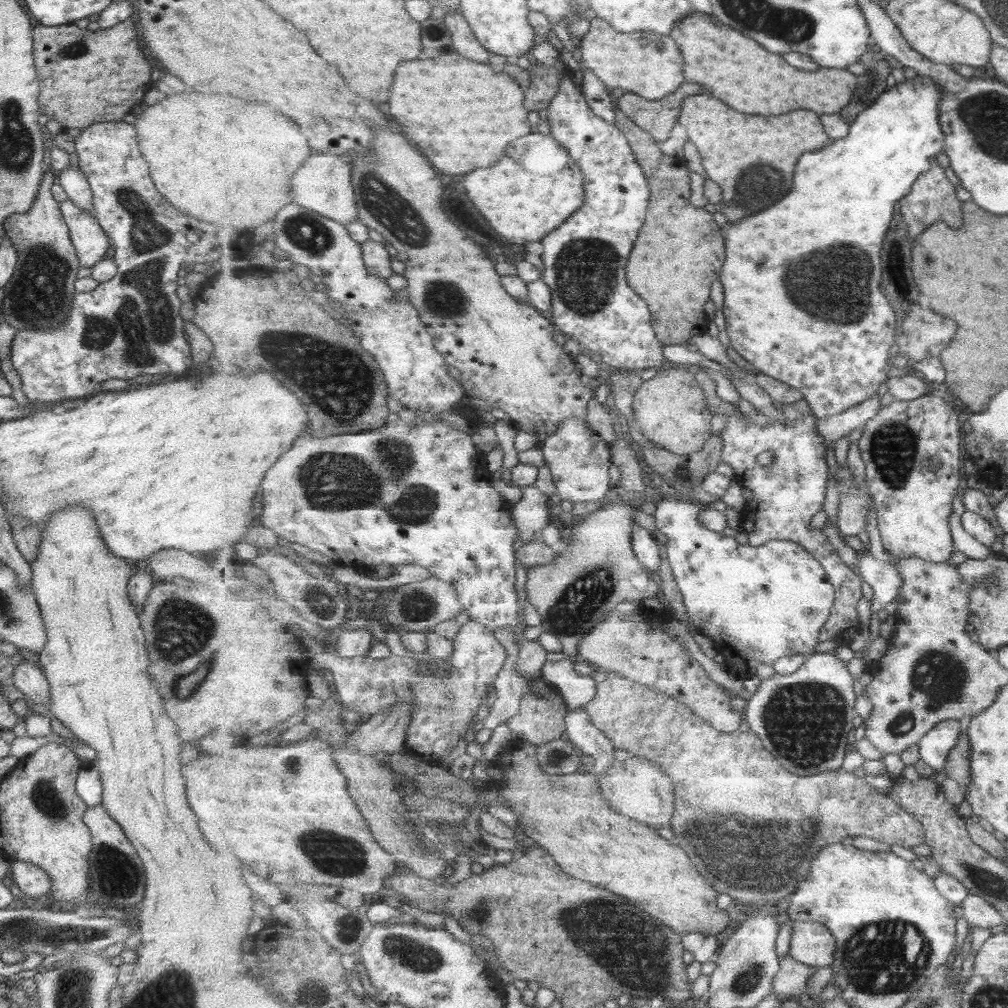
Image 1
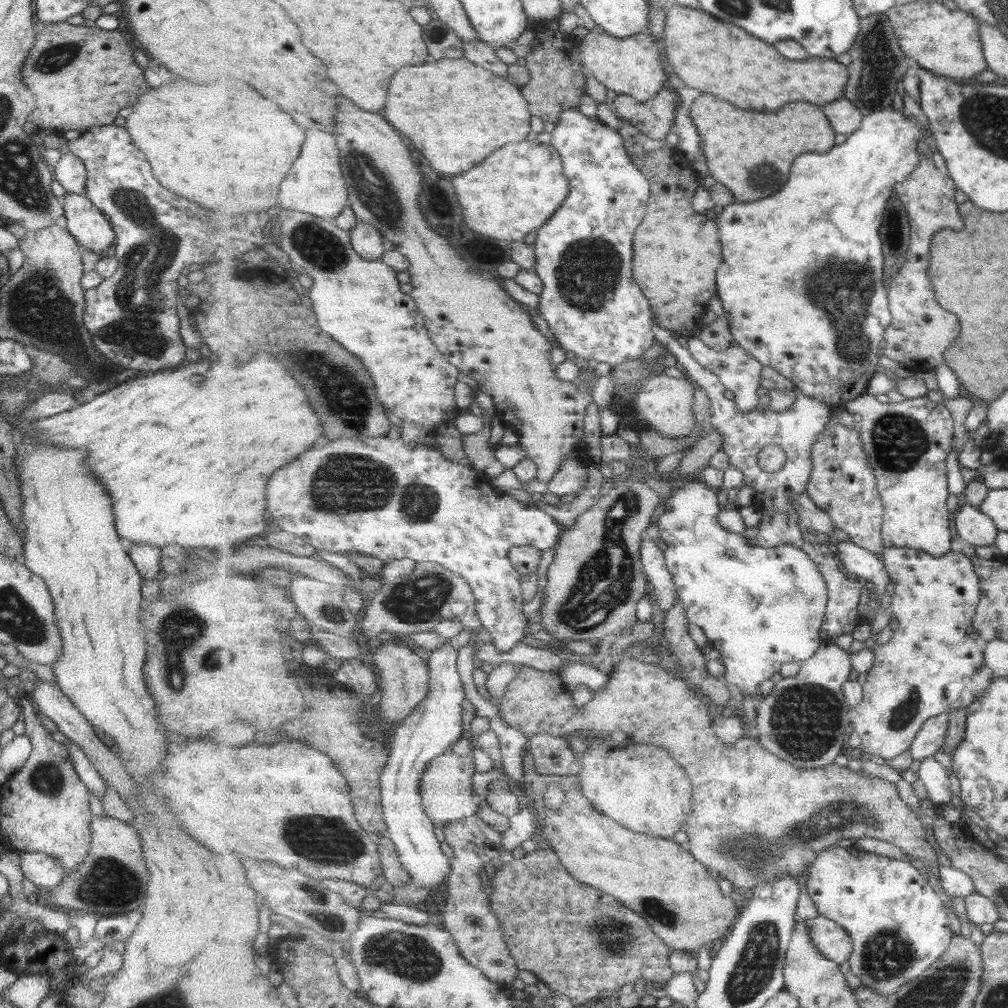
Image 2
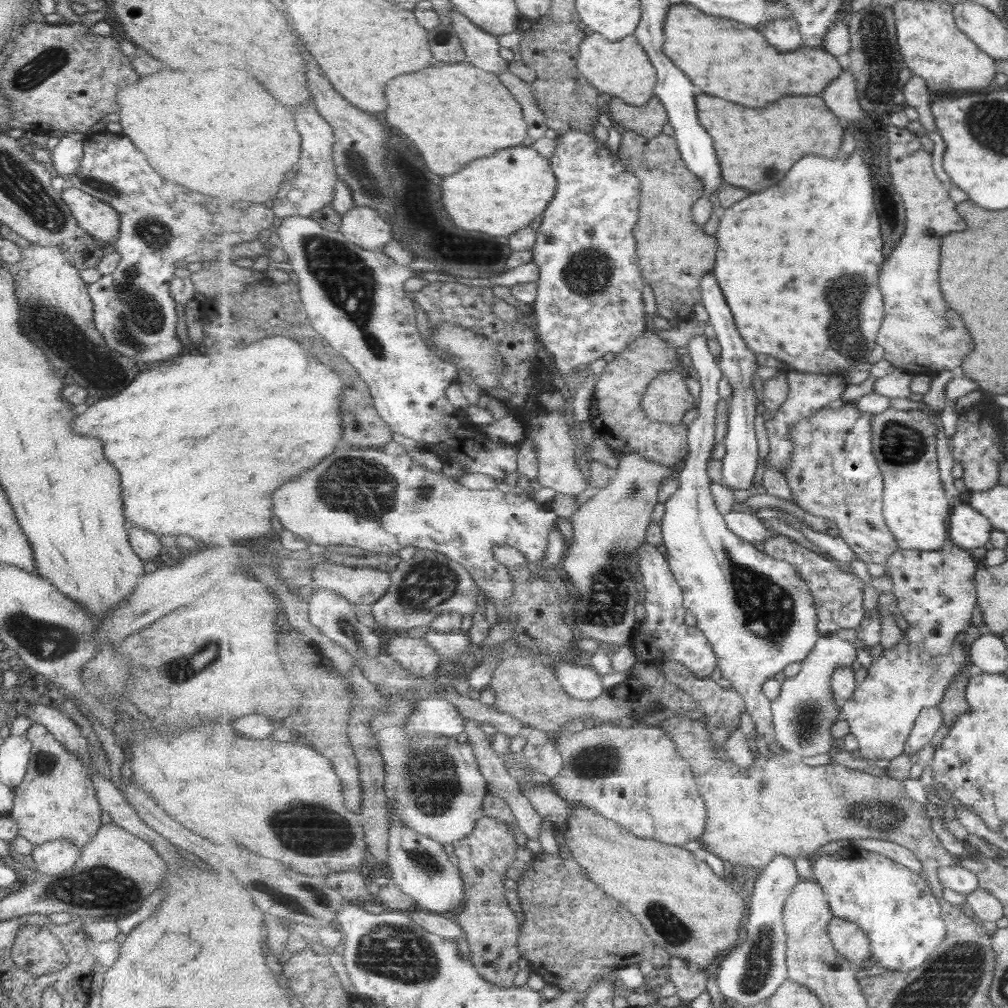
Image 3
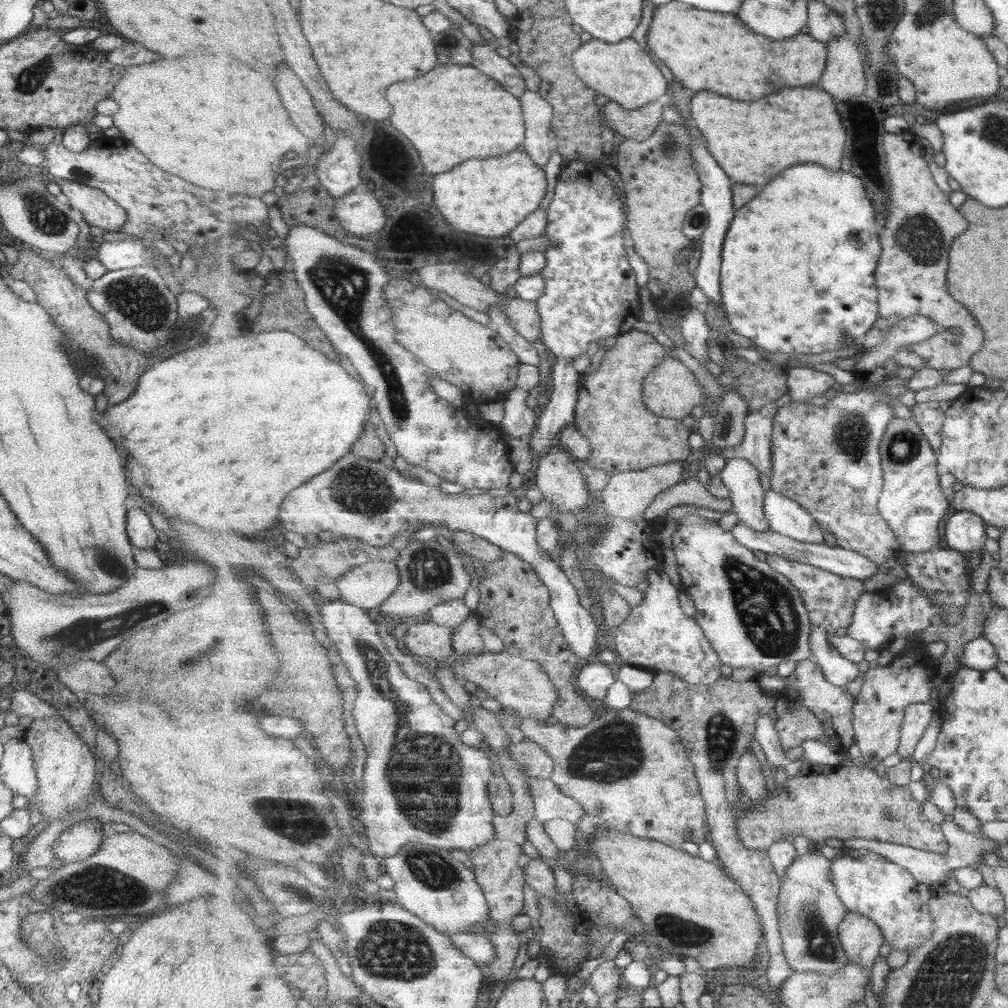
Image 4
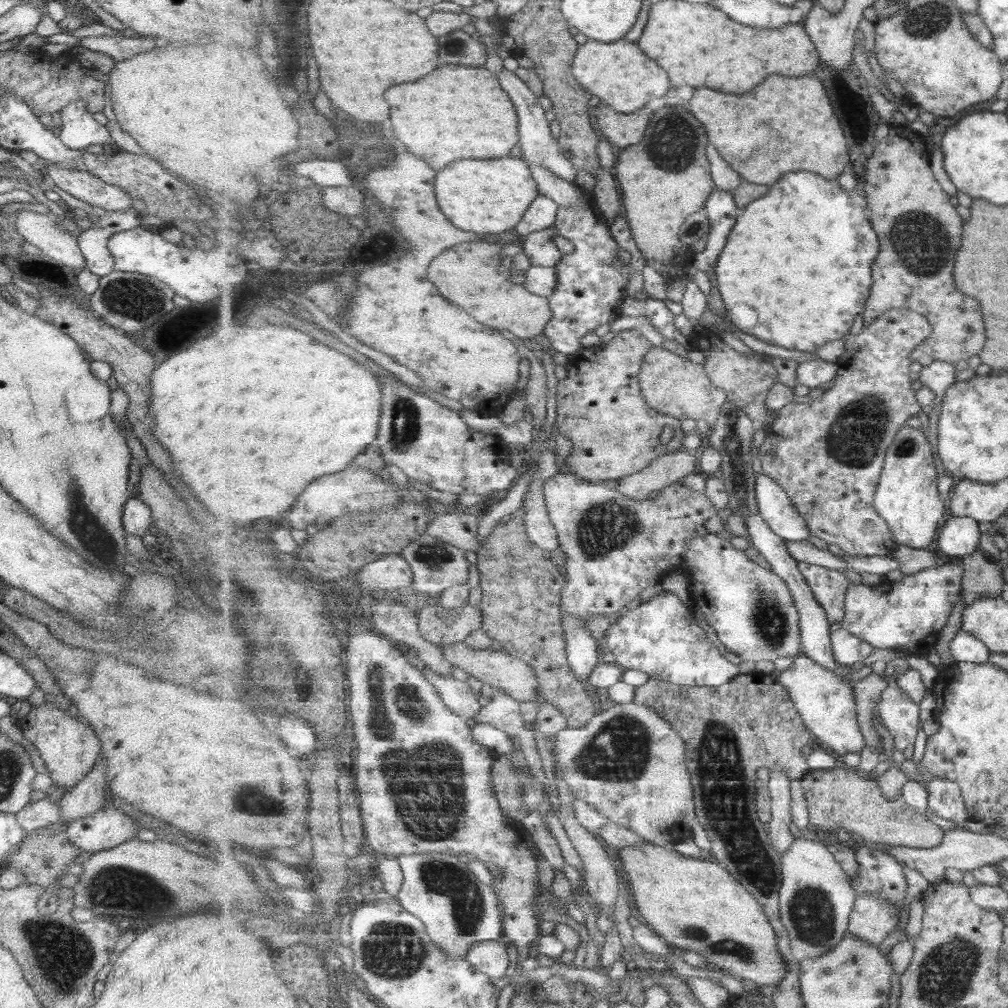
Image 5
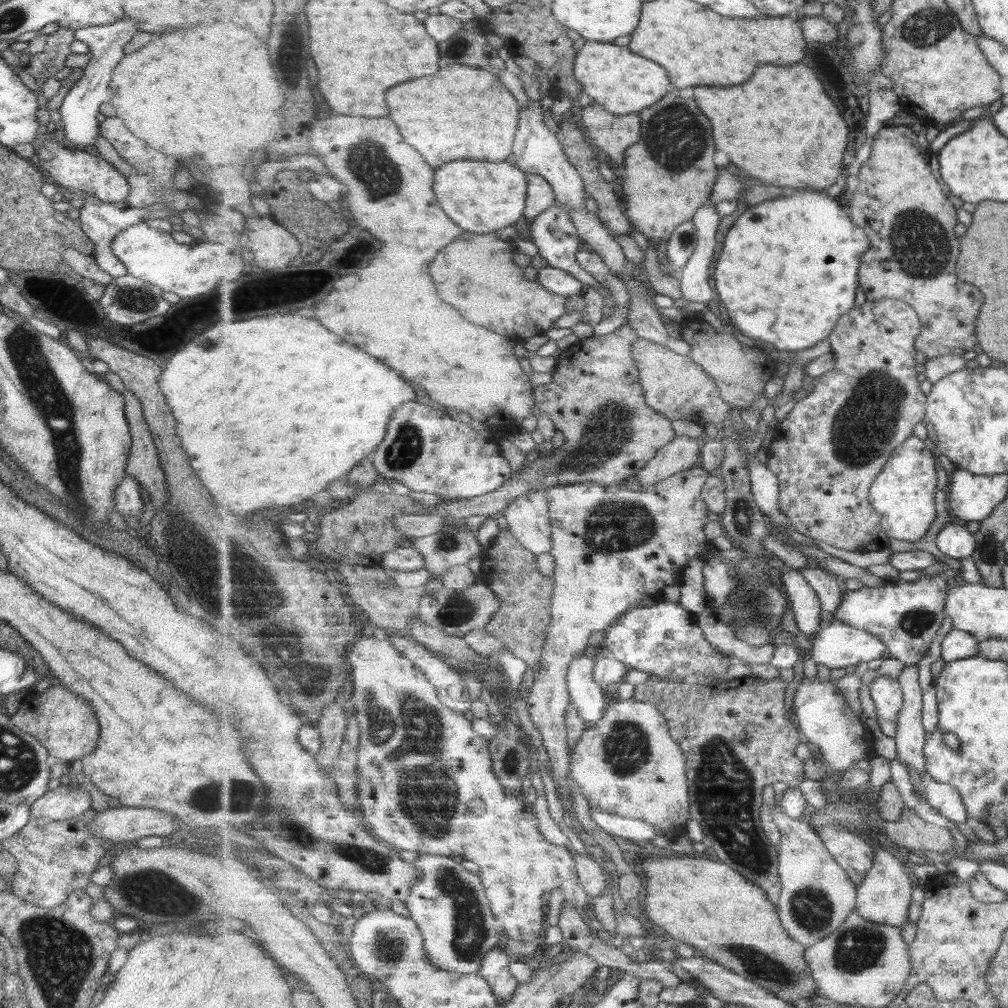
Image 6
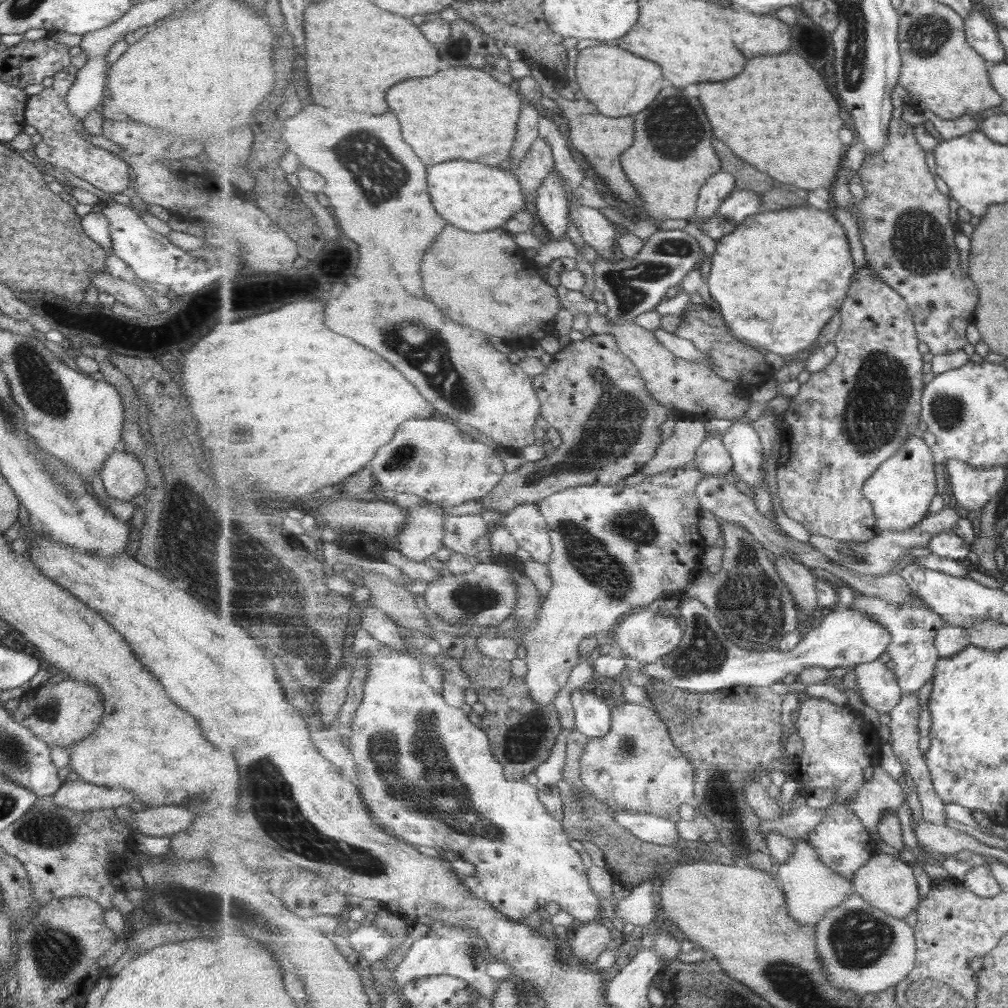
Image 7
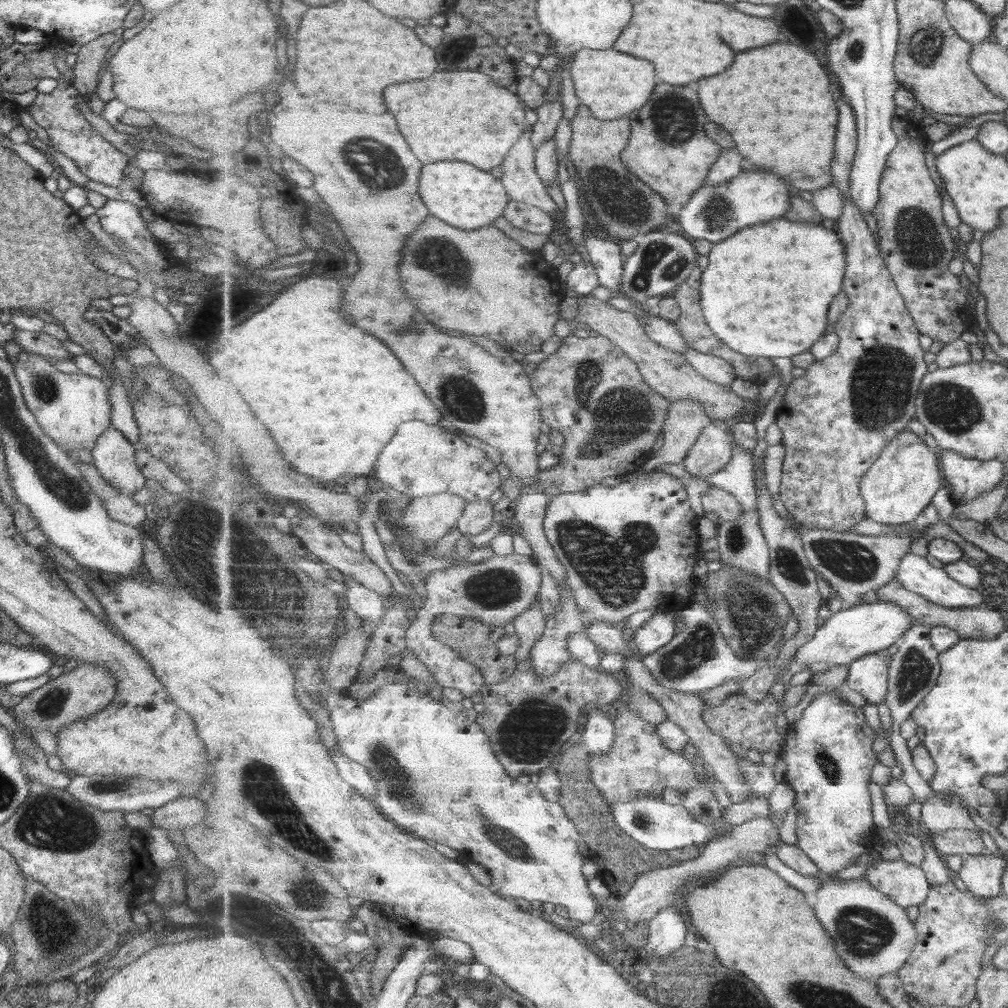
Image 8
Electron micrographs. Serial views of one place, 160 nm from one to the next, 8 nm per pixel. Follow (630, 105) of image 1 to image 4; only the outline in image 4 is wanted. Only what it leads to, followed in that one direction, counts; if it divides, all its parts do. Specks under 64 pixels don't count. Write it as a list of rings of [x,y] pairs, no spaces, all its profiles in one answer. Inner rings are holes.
[[[609,100],[601,106],[604,124],[627,139],[647,140],[663,120],[664,100],[649,103],[645,107],[626,109]]]

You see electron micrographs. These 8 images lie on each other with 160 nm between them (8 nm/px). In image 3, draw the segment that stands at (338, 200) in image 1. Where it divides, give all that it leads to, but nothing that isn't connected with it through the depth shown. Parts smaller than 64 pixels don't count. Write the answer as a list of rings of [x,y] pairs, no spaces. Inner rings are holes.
[[[313,104],[307,108],[299,108],[297,112],[299,132],[302,134],[302,152],[299,166],[294,168],[294,179],[282,184],[272,209],[279,221],[291,216],[311,217],[313,213],[332,204],[335,198],[335,187],[338,179],[336,166],[333,160],[336,136],[334,128],[317,112]]]

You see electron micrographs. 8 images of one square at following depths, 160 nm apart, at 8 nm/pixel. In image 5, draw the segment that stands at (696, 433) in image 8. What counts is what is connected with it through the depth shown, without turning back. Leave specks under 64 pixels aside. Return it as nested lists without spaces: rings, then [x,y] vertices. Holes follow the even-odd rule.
[[[681,448],[675,453],[659,457],[645,470],[619,480],[615,488],[631,499],[648,500],[652,495],[693,474],[699,462],[699,452],[687,452]]]

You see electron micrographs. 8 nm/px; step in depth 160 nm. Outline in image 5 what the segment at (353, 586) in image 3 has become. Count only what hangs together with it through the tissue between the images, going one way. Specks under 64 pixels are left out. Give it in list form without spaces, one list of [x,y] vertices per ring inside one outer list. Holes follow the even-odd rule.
[[[387,555],[380,560],[366,564],[361,570],[358,571],[356,580],[358,580],[358,588],[365,593],[369,593],[372,596],[375,594],[388,591],[397,590],[401,594],[407,593],[407,590],[411,588],[413,584],[413,569],[411,565],[407,563],[407,560],[401,555]]]

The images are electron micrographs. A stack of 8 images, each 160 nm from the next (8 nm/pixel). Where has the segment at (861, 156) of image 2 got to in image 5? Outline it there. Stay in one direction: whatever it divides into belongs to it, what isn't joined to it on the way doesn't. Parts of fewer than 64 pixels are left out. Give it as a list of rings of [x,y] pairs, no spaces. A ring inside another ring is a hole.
[[[791,172],[791,174],[783,176],[783,180],[779,180],[779,182],[769,187],[771,190],[769,190],[765,196],[753,200],[751,204],[747,205],[745,210],[742,209],[739,213],[743,214],[743,218],[739,216],[737,219],[735,228],[733,228],[731,234],[728,236],[729,242],[727,242],[727,248],[721,253],[716,267],[714,268],[718,287],[719,290],[721,290],[721,294],[723,294],[722,297],[723,300],[725,300],[725,304],[727,304],[727,310],[729,310],[729,312],[735,310],[735,314],[731,314],[729,319],[732,324],[737,324],[740,330],[743,328],[741,320],[745,322],[747,318],[745,318],[745,316],[739,316],[737,306],[739,306],[739,304],[747,304],[747,306],[755,308],[757,314],[761,314],[757,322],[761,322],[763,326],[767,326],[767,328],[771,330],[770,344],[781,346],[789,350],[813,352],[815,348],[825,346],[827,342],[845,338],[845,335],[851,330],[853,322],[857,320],[857,316],[866,310],[866,302],[867,299],[870,298],[871,287],[874,286],[872,269],[880,253],[881,240],[869,219],[867,208],[860,207],[851,201],[847,190],[841,188],[837,180],[831,182],[831,180],[827,180],[827,178],[823,178],[823,176],[815,174],[815,172]]]

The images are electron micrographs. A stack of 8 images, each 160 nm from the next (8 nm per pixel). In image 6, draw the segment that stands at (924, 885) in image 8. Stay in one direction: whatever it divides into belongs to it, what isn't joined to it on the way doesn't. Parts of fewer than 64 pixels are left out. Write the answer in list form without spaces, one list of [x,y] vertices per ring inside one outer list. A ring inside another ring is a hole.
[[[885,849],[876,852],[874,866],[866,874],[866,879],[858,887],[857,911],[873,923],[903,927],[909,921],[911,904],[913,904],[913,888],[911,877],[905,870],[902,852],[889,852]]]

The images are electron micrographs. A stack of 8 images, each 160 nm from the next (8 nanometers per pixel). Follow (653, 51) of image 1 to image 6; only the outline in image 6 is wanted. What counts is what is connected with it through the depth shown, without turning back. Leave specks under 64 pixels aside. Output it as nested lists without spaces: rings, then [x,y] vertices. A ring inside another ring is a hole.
[[[585,42],[577,50],[574,74],[587,95],[617,116],[640,113],[674,90],[662,64],[641,56],[628,46],[617,46],[612,42]]]

